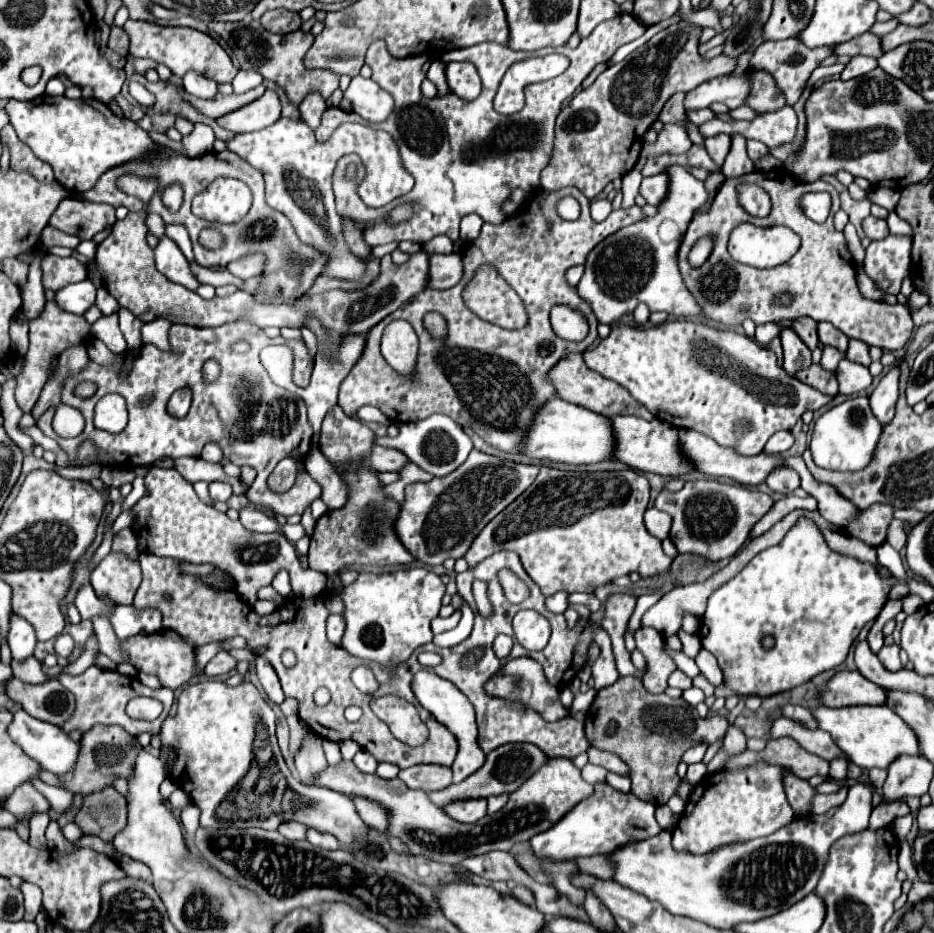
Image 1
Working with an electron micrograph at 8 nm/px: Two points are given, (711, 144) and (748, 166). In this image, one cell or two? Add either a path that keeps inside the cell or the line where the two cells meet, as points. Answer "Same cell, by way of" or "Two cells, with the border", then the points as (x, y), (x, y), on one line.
Two cells, with the border (720, 169), (724, 166), (726, 157), (730, 152), (732, 146), (731, 138)

